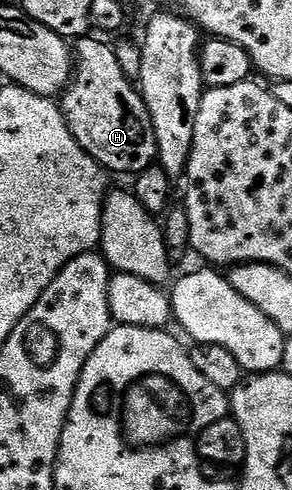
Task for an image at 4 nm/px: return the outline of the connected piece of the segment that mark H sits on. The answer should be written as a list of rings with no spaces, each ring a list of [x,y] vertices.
[[[87,36],[77,39],[72,53],[76,59],[74,72],[69,86],[66,87],[60,98],[62,115],[72,132],[76,136],[76,144],[102,165],[102,169],[114,174],[143,174],[149,166],[155,165],[158,156],[156,132],[152,128],[152,116],[148,112],[148,104],[144,104],[141,89],[129,78],[124,76],[120,64],[116,60],[116,52],[111,43],[98,36]]]

